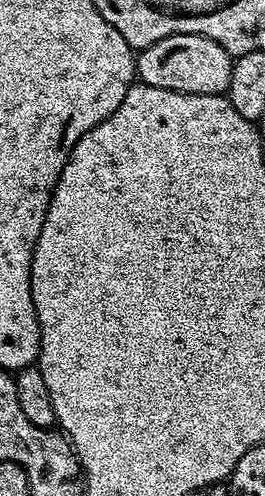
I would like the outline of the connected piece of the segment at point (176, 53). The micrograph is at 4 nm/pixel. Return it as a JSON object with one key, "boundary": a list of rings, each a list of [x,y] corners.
{"boundary":[[[174,34],[139,49],[136,75],[139,83],[182,94],[223,96],[230,86],[234,57],[218,42],[198,34]]]}

